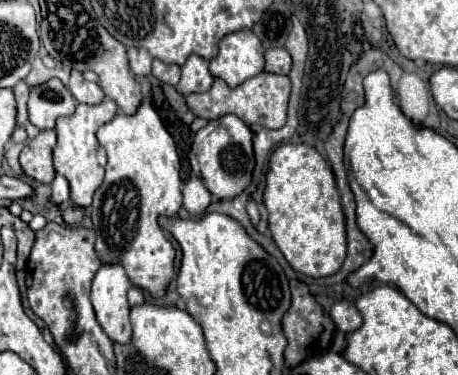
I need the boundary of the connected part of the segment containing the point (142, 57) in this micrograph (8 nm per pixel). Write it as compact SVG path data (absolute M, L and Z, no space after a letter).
M130 47L128 49L128 61L130 61L130 71L134 75L150 75L152 57L150 57L150 53L146 49Z

